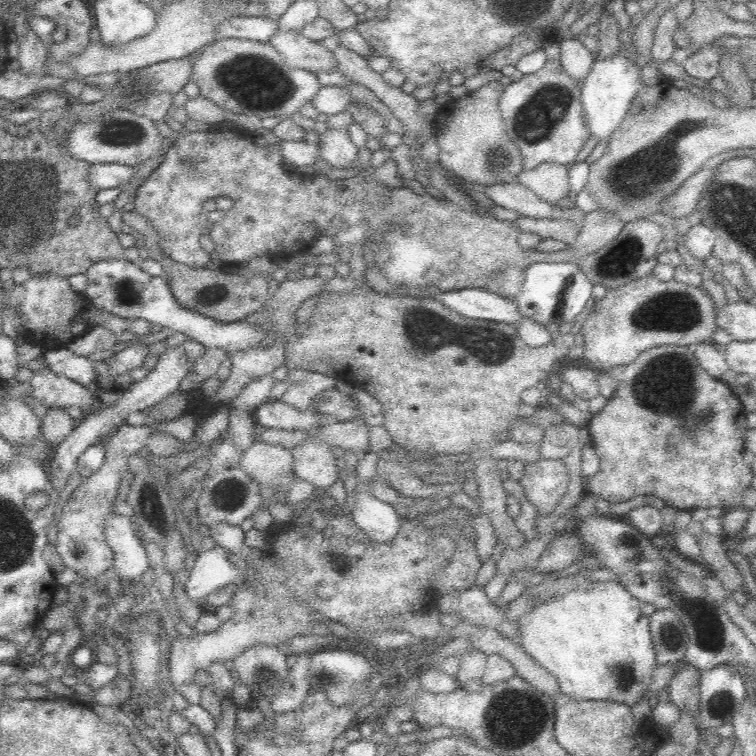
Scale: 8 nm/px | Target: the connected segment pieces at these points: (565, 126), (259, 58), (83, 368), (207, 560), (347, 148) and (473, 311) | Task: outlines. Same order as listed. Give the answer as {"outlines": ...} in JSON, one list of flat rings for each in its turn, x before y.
{"outlines":[[[547,60,544,66,534,74,522,75,517,82,510,82,498,102,500,118,505,124,505,131,513,138,513,142,520,149,523,158,523,170,532,170,544,162,554,162,569,165,576,162,578,152,582,150,584,142,589,139,590,131,586,127,580,90,582,81,570,77,559,60]],[[223,38,205,45,199,53,192,56,192,59,192,72,189,80,198,84,200,95,212,100,223,110,227,110,230,115,254,114,261,119,269,116,290,119,292,115,298,114,304,104,313,100,321,87,316,73,290,68,270,41]],[[67,347,44,351,44,364,54,373,64,376,84,386,96,382,98,374,94,363,87,356,76,355]],[[216,545,210,550,199,552,199,555,190,560,190,576,188,576,188,580,184,582,182,587,185,590,185,596,188,601,196,608,200,608,205,603,210,593,216,592,222,586,231,585,236,576,242,575,233,560,228,559,229,555,230,553,224,547]],[[327,128,326,133,320,137,320,158,326,160,330,166,348,168,354,166,357,160,358,148,352,143,346,129]],[[466,288,453,292,436,294,436,301,455,310,460,316,515,324,522,315,513,299,483,288]]]}

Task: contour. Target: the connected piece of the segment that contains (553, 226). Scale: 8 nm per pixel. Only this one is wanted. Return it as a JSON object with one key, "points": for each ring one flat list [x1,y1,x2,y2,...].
{"points":[[520,217,514,222,521,233,538,235,542,239,553,239,565,246,572,245,580,235,581,228,562,220,540,220,536,218]]}

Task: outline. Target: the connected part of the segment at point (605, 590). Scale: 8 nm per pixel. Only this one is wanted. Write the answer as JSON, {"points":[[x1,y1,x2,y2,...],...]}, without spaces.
{"points":[[601,576,598,581,592,582,592,588,576,588,576,590,570,590,562,596,554,596,554,598,546,598,542,602,534,603,524,609,524,616,522,626,520,626,520,634,518,634,518,643,526,649,526,653,532,656,542,668,545,668,546,672,552,674,558,680,560,684,560,693,566,696,572,696,572,699,576,701,612,701,619,704,632,706,638,703,646,692,648,691,651,675,654,674,656,669,656,651,652,647,652,635,650,635,650,619,645,616,640,610,641,602,634,596,628,593,626,587,622,584,616,584,617,580]]}

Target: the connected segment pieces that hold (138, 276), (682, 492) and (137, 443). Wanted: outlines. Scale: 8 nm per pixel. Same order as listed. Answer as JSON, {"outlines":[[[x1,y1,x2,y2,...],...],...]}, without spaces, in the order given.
{"outlines":[[[127,259,96,262,85,273,87,286,83,290,84,294,100,310,106,310,120,318,144,319,152,324,160,324,163,329,169,329,172,333,179,331,207,350,218,348,229,355,256,348,265,341,266,332,261,330,260,325,246,321,218,322,200,312,182,307,170,291,164,275,149,276,138,265,138,262,128,262]],[[675,345,656,346,651,350,646,350,636,358,635,362,621,367,615,367,611,373,617,381,617,387,607,400,605,406,595,412,592,418,584,425,589,430,591,449,595,451,599,459,599,469,594,476,588,477,587,488,591,496,598,495,602,501,608,503,622,503,636,498,636,496,653,495,664,501,665,505,677,510,694,510,696,508,718,507,724,512,736,507,740,508,744,492,750,486,754,472,750,465,746,464,742,454,744,454,744,436,746,434,746,411,738,396,733,394,732,388,721,379,715,379,708,374,698,363,693,352,693,347]],[[151,423,144,426,120,425,104,442,105,458,102,466,90,476,81,480,80,486,65,502,60,517,57,517,58,532,55,540,56,551,64,568,75,571,83,580,94,579,113,566,112,549,104,539,104,522,112,514,112,505,118,495,120,480,128,472,128,456,145,448,155,428]]]}

